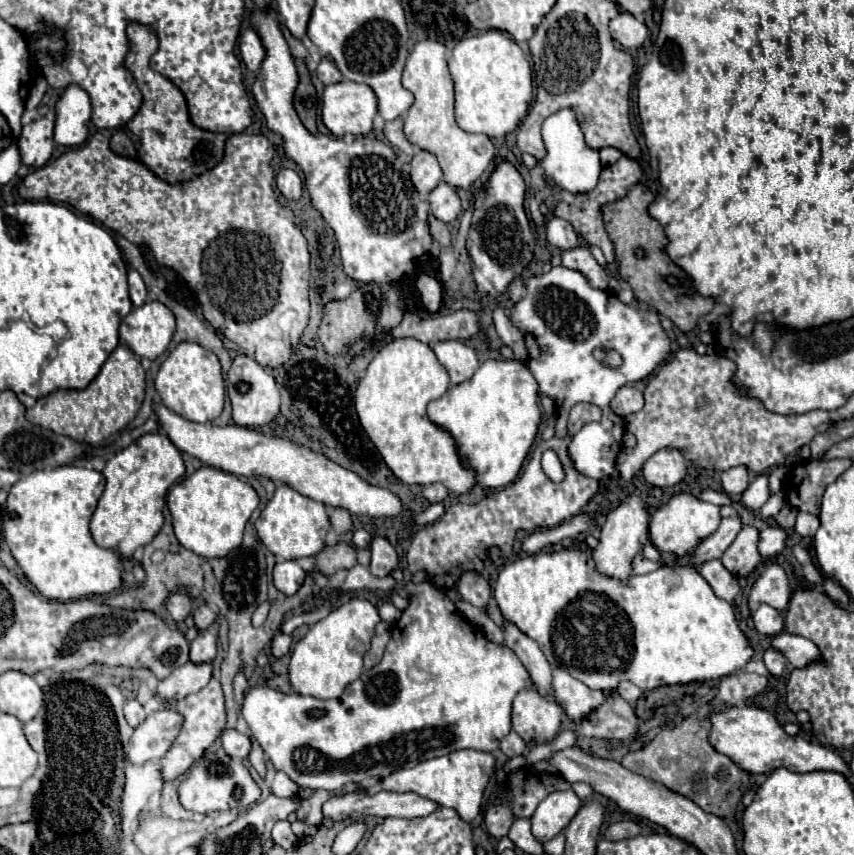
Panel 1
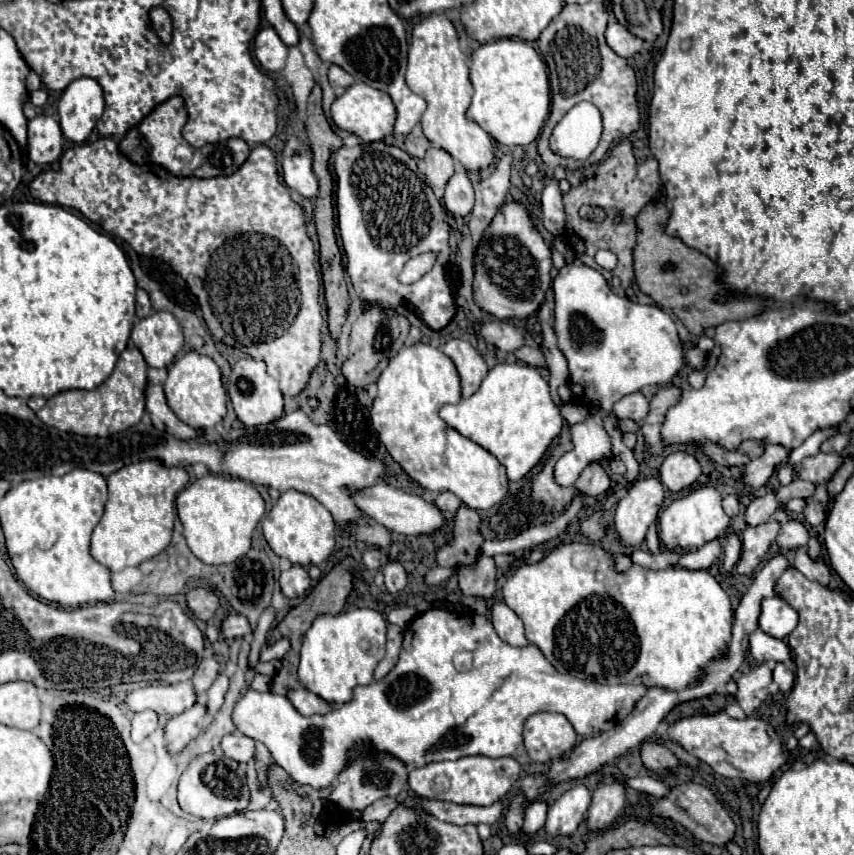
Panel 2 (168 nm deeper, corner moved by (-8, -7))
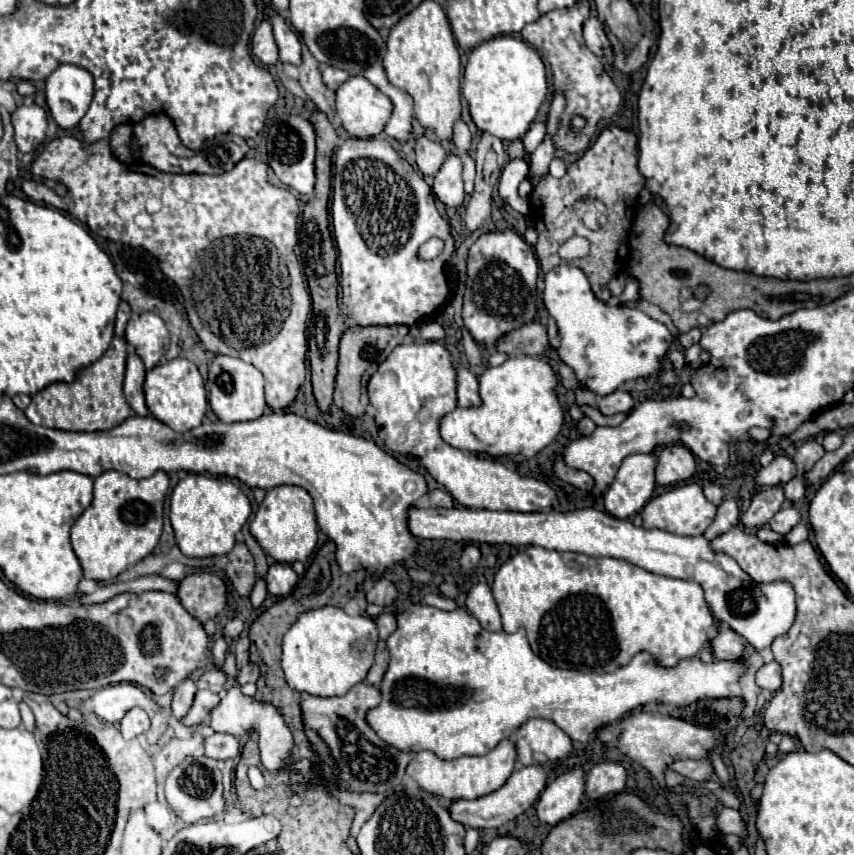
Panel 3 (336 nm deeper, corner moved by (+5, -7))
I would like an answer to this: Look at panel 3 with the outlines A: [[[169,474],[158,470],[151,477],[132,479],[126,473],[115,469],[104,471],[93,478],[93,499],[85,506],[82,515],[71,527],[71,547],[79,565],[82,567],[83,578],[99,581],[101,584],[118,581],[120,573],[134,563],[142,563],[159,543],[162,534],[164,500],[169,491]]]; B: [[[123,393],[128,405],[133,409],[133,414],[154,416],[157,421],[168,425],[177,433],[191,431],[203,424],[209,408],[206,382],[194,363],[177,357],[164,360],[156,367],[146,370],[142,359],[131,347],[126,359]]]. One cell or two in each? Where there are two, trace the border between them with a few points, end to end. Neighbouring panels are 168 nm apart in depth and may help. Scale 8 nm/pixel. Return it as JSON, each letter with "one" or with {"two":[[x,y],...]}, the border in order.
{"A":"one","B":{"two":[[146,370],[142,389],[145,407],[151,415]]}}

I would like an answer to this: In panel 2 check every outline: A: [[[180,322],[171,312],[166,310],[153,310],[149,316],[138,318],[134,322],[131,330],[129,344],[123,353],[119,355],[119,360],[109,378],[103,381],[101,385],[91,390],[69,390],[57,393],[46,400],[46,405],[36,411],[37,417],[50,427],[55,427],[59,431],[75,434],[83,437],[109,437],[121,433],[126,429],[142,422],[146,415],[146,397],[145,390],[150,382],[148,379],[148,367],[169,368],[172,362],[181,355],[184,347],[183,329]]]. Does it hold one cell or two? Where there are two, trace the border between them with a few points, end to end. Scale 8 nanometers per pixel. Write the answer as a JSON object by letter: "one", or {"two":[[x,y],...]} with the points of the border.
{"A":{"two":[[129,343],[138,350],[148,366]]}}

